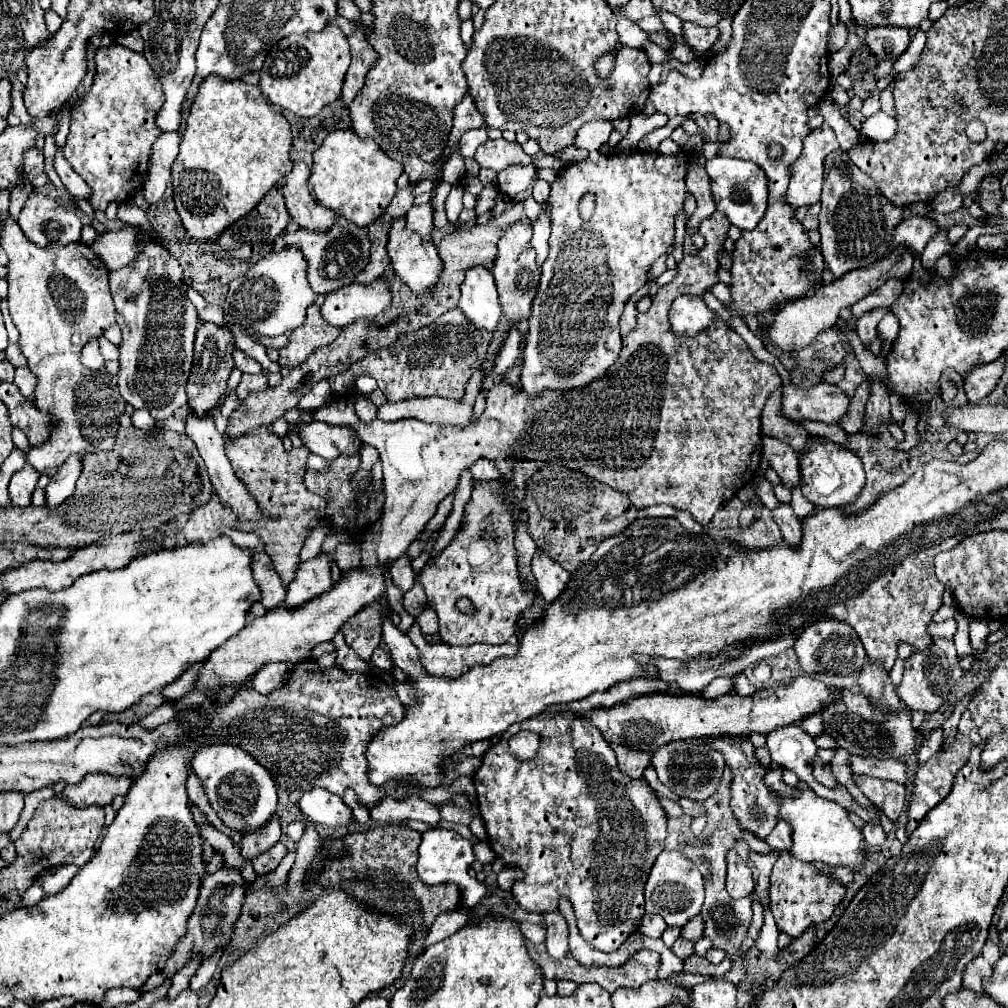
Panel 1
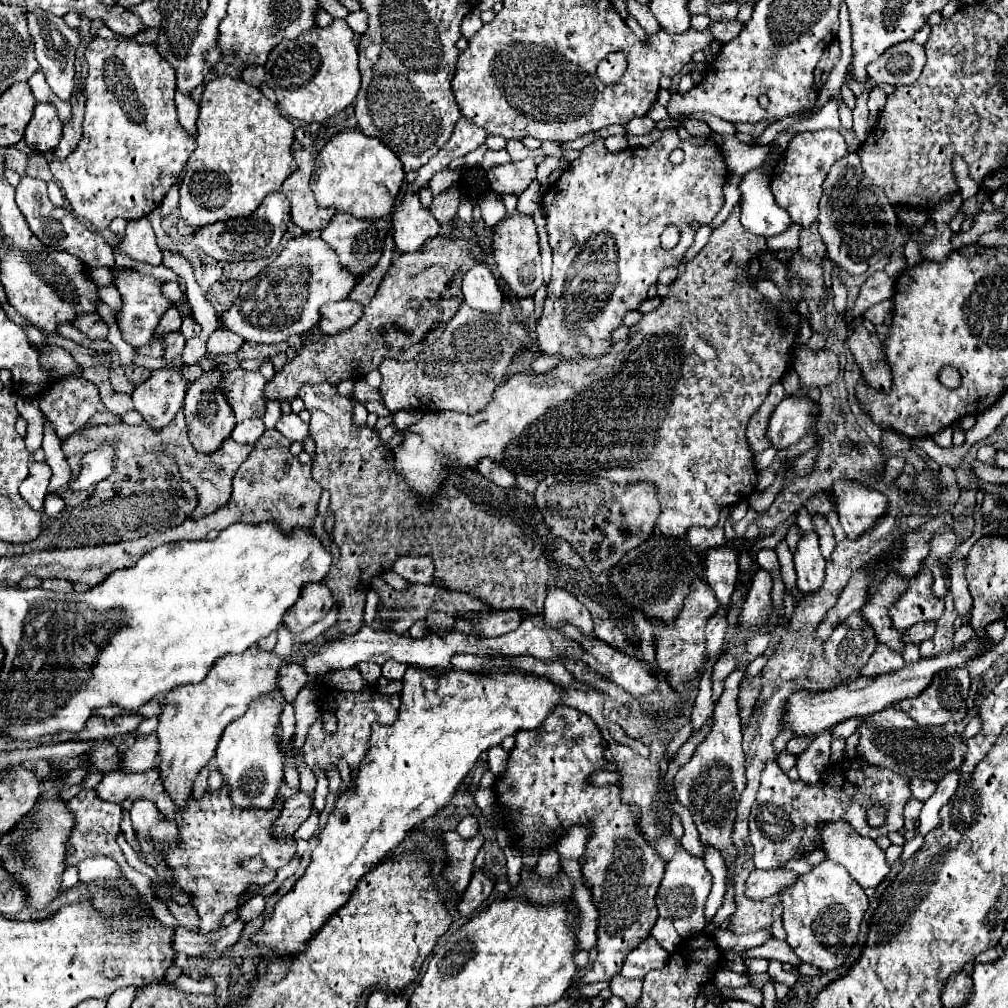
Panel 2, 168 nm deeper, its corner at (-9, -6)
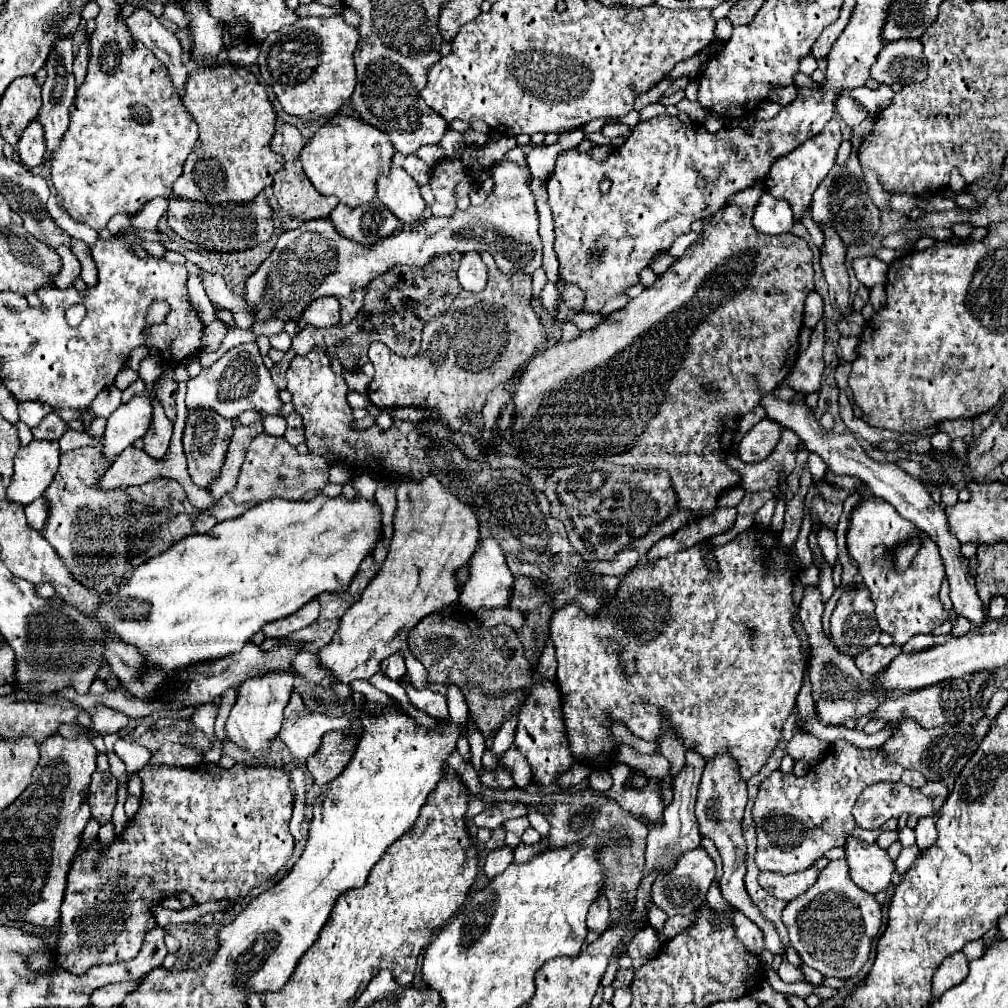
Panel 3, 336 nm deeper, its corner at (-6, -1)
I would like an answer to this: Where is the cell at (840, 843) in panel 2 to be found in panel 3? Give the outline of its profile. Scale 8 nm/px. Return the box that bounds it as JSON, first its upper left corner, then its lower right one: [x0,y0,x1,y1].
[843,837,895,893]

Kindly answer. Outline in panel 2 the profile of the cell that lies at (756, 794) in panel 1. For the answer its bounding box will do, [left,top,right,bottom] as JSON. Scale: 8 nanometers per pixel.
[750,758,912,870]

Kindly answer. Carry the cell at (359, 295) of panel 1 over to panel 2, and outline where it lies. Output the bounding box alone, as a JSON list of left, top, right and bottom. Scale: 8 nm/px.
[318,298,362,334]

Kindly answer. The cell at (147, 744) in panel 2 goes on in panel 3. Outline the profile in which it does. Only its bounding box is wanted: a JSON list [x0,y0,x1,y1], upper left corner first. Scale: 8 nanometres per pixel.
[87,771,117,825]

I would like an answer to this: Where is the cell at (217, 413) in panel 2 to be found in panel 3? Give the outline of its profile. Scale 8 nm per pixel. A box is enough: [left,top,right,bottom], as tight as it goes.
[183,409,233,487]

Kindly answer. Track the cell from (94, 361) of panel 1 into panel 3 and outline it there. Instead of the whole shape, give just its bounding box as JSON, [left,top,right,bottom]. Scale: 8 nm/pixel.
[33,411,69,441]

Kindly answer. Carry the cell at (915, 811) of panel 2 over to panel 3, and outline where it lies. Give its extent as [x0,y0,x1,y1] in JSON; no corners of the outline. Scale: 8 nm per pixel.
[853,783,935,829]

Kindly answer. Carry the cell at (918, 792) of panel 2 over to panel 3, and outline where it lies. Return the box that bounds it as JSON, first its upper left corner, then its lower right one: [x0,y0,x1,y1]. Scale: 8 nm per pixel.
[919,781,947,797]

